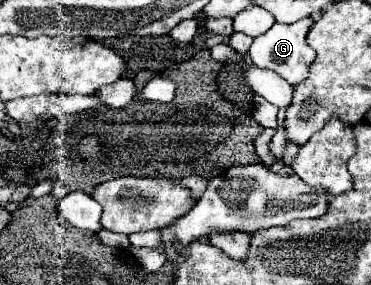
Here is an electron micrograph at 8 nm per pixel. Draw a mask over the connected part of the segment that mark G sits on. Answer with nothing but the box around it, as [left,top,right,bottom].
[248,17,314,85]

